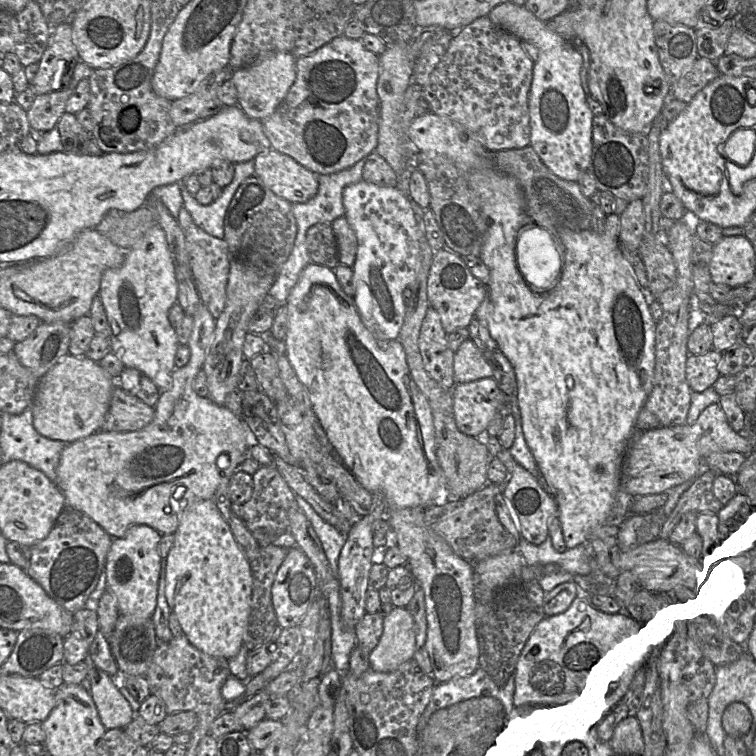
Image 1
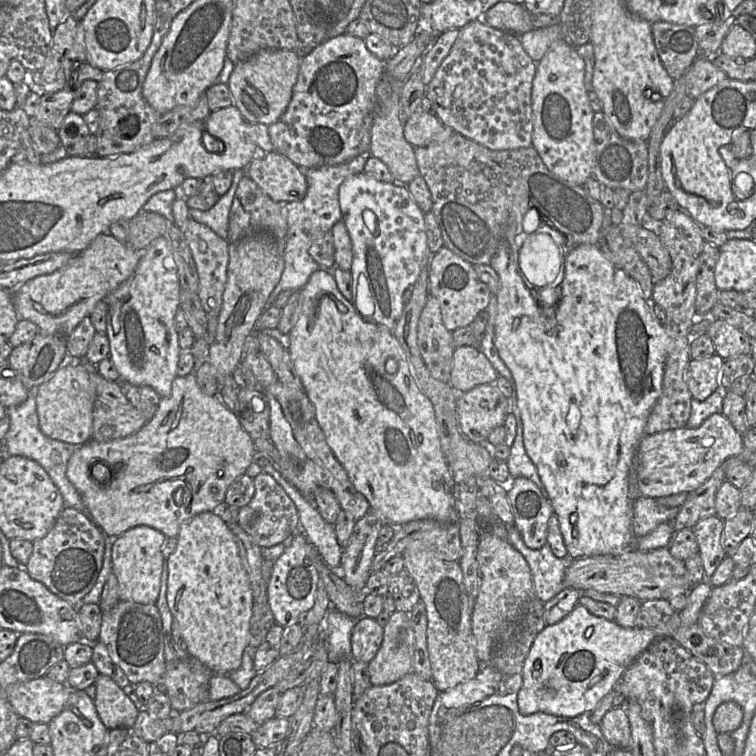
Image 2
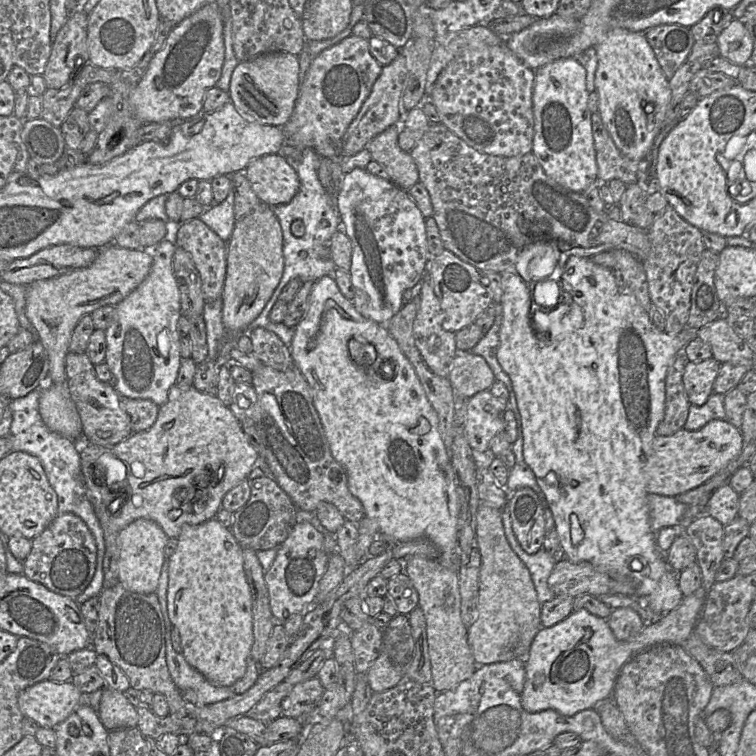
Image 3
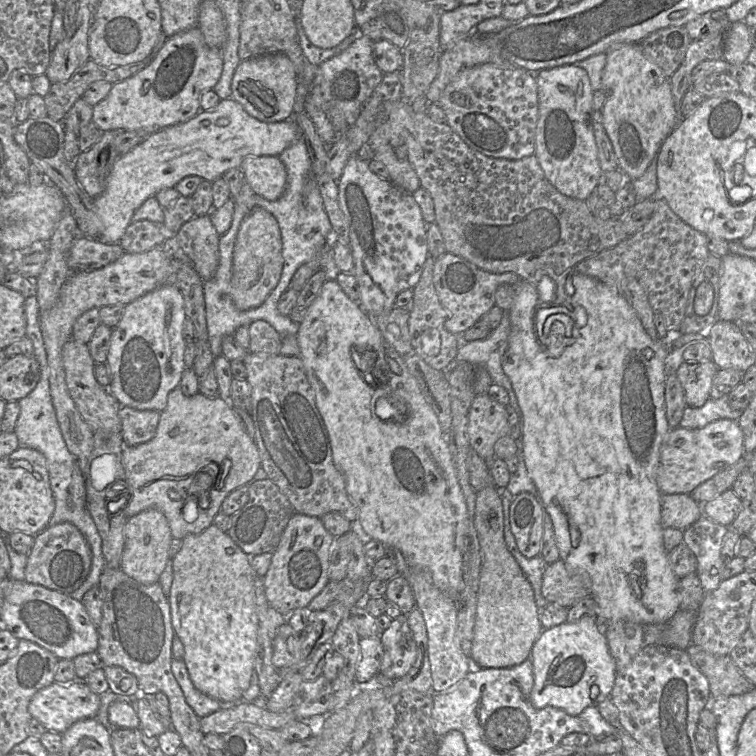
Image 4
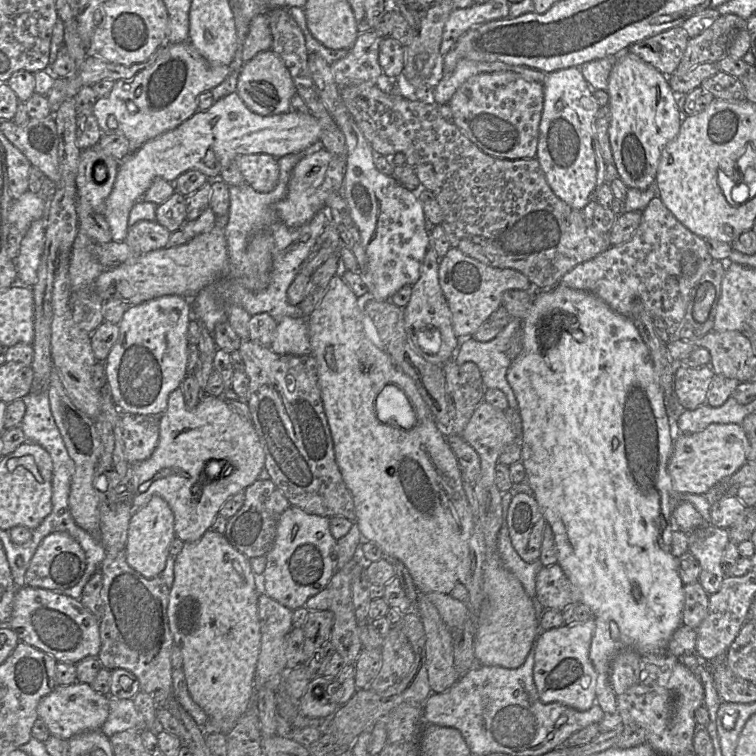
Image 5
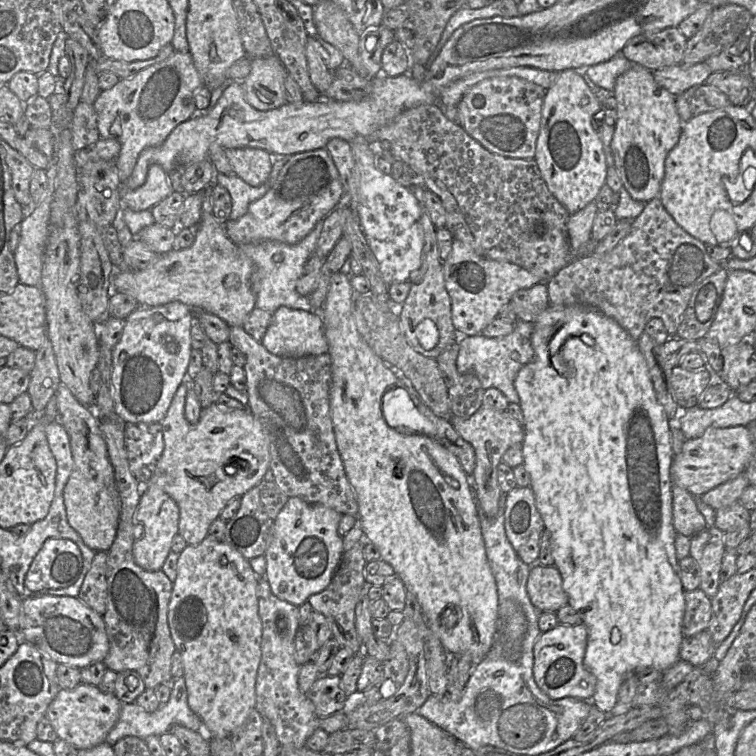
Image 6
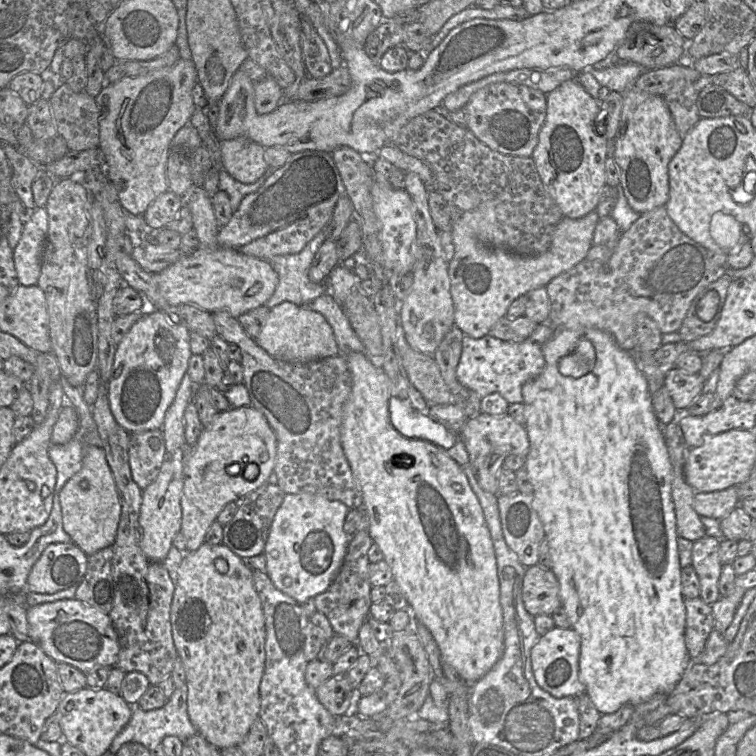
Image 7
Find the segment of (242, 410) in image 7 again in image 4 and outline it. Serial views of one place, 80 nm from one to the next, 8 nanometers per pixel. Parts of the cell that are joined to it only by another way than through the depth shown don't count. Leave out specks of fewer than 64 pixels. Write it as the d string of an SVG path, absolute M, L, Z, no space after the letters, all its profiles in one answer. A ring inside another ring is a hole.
M177 387L168 394L167 406L160 412L155 436L136 446L125 445L121 453L121 464L130 494L120 497L116 503L110 501L109 512L118 514L124 510L126 517L131 518L146 509L156 509L166 517L172 537L182 540L189 534L203 532L213 524L224 499L235 489L252 482L261 468L261 458L255 441L247 434L229 401L220 397L208 397L200 392L186 396ZM225 459L231 461L230 470L225 479L220 480L222 470L208 490L209 506L207 509L198 506L196 520L186 521L184 510L187 503L196 500L195 497L188 497L188 489L196 474L212 462L220 465L221 470Z

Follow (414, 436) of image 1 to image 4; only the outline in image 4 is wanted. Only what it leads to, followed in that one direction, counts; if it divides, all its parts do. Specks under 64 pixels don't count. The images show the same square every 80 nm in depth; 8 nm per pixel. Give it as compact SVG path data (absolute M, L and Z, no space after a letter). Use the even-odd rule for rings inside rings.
M326 280L322 285L319 294L308 309L306 317L300 323L297 332L297 341L300 347L299 356L303 361L308 380L315 392L316 406L328 432L332 461L344 478L348 497L358 509L358 523L353 525L357 526L358 533L362 533L366 538L380 541L386 546L398 549L403 554L409 568L422 568L426 570L430 574L433 584L443 593L458 602L460 594L464 589L462 577L463 545L464 539L468 535L469 515L452 463L449 446L447 444L447 434L441 430L438 419L431 406L422 395L416 379L408 371L400 355L386 342L380 330L372 321L372 318L362 309L358 301L351 300L345 294L336 280ZM353 346L359 346L361 348L355 353L352 352ZM351 352L353 353L353 361ZM371 354L377 354L377 358L375 362L373 362L373 366L371 366L372 376L373 369L375 376L373 376L374 381L368 379L366 381L363 378L363 374L358 369L358 360L369 361L371 359ZM380 397L386 397L394 404L403 406L403 410L406 414L405 419L402 422L380 420L375 414L375 404Z

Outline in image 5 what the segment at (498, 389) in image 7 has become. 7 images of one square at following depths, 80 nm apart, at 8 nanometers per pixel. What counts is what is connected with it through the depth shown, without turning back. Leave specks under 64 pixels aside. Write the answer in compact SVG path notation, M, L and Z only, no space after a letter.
M511 316L509 323L503 327L501 332L492 340L480 342L470 337L463 341L455 349L454 362L461 365L465 362L474 363L481 374L482 383L487 388L496 388L501 390L507 398L509 407L518 410L518 401L509 385L506 374L512 361L518 356L522 350L523 320Z

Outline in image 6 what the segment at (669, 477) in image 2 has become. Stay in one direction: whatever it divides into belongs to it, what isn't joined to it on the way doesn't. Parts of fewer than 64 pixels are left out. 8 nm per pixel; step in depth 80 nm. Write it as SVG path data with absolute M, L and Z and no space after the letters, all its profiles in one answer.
M708 427L701 436L686 439L681 452L673 456L672 486L680 486L694 497L701 497L713 488L745 472L752 454L753 443L748 427Z

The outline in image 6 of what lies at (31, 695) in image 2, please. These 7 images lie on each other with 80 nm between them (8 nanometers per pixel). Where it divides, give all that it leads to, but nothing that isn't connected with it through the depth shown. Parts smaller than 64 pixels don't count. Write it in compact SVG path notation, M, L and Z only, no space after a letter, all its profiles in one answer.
M80 683L74 689L60 689L48 706L45 718L59 739L78 750L87 750L105 742L119 719L121 707L122 703L114 694L106 694L97 686Z

